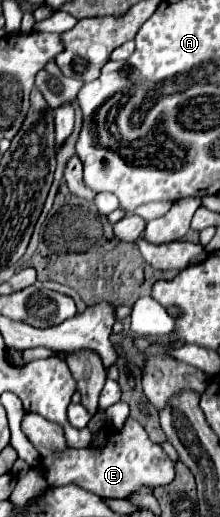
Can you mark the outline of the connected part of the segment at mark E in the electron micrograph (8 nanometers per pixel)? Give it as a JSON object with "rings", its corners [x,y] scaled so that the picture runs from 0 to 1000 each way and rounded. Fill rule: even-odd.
{"rings":[[[118,799],[100,810],[100,838],[164,865],[209,903],[209,930],[236,942],[273,938],[355,938],[391,950],[418,950],[455,961],[527,961],[573,965],[609,946],[673,938],[718,942],[755,938],[791,926],[791,896],[727,868],[727,861],[691,857],[655,834],[655,826],[618,810],[582,810],[555,834],[491,841],[491,857],[464,872],[418,868],[318,868],[291,849],[291,834],[264,818],[227,818],[173,799]]]}

